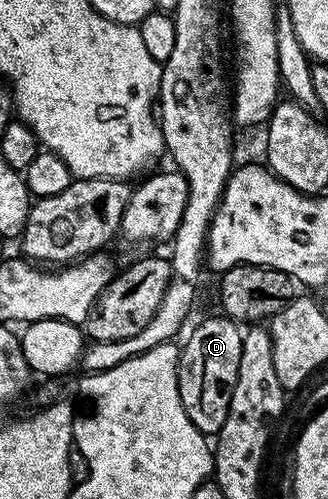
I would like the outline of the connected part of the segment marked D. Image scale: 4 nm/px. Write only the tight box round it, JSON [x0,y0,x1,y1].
[176,316,242,435]

